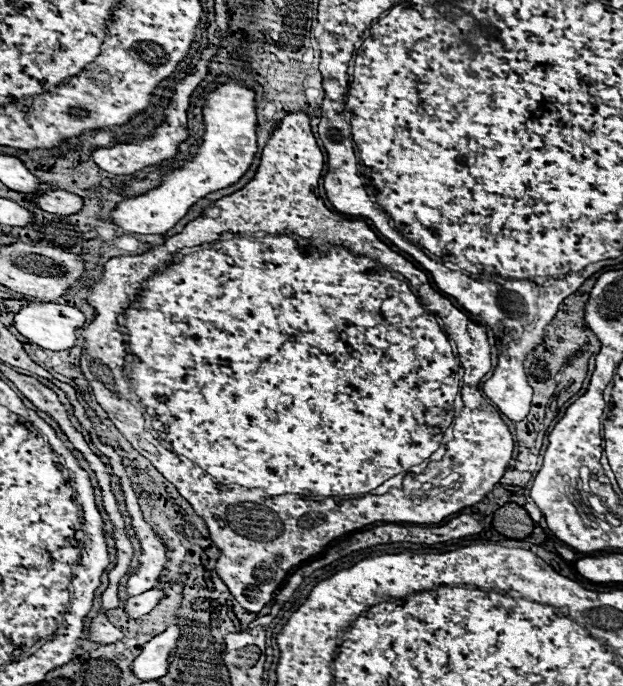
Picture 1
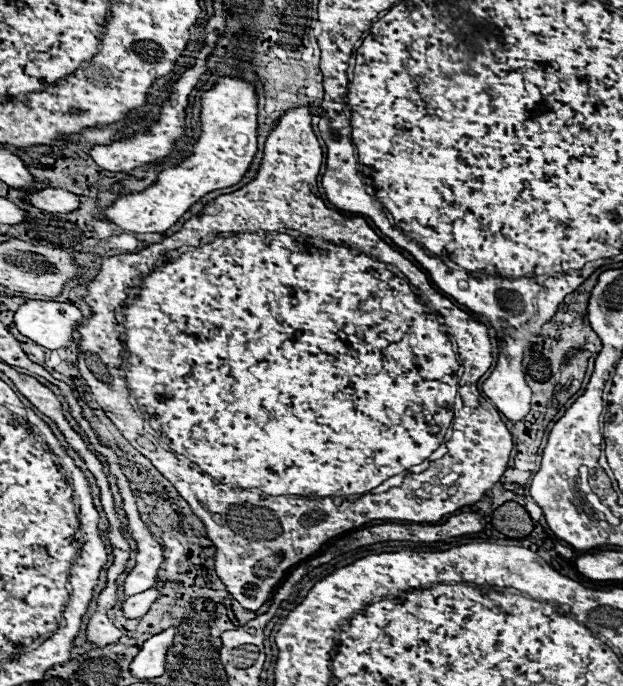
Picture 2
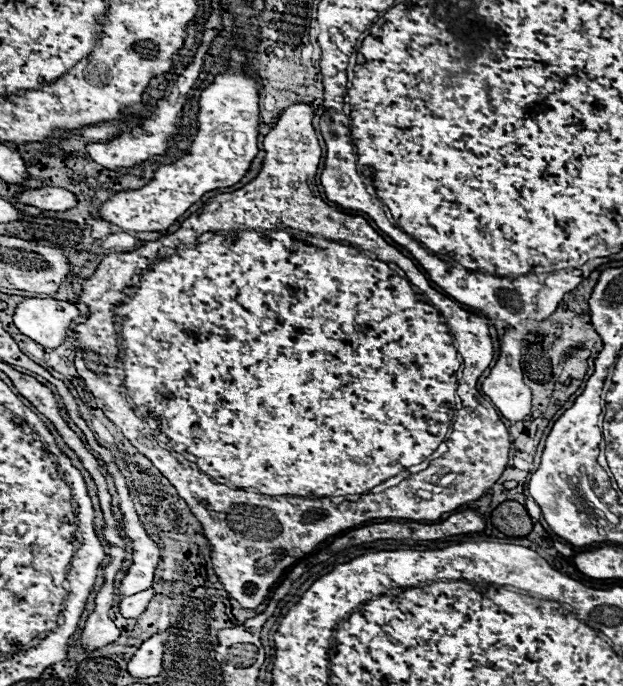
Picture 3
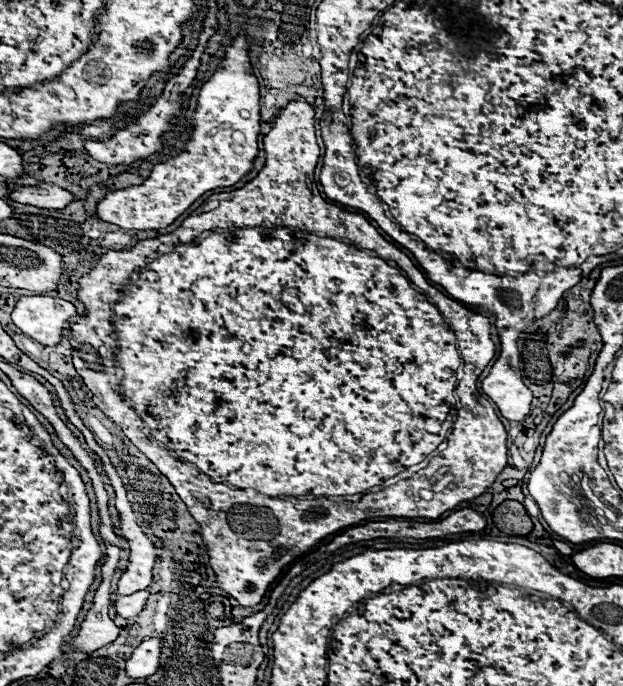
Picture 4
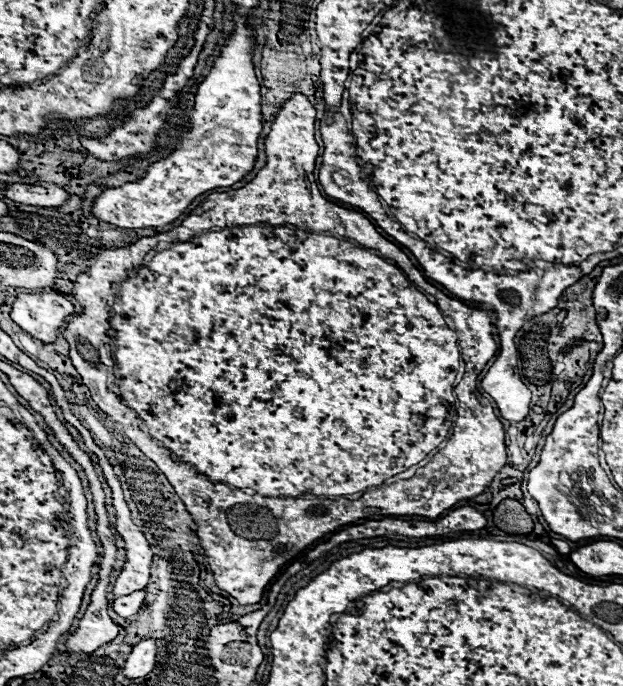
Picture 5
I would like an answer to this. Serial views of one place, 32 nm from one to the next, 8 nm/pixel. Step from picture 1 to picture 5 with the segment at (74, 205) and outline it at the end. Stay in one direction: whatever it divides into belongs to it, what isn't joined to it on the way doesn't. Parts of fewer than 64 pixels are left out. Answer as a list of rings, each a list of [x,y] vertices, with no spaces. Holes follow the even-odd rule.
[[[50,182],[40,184],[4,184],[4,196],[12,202],[42,206],[42,208],[56,208],[68,200],[68,194]]]

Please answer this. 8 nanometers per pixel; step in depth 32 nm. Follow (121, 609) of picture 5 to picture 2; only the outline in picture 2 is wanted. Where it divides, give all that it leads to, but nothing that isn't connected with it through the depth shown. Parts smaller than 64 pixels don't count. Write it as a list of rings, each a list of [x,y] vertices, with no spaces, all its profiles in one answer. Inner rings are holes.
[[[154,588],[146,590],[146,592],[140,592],[140,594],[134,594],[134,596],[128,596],[124,602],[122,602],[122,612],[126,618],[140,618],[142,614],[148,612],[150,604],[158,598],[158,592]]]

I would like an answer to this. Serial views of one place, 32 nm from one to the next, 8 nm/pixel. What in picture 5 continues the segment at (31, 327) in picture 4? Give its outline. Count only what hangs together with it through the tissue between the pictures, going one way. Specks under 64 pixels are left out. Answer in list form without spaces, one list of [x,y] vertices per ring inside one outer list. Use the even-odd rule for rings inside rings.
[[[40,290],[34,294],[18,294],[12,304],[12,320],[30,336],[50,344],[56,340],[64,320],[74,314],[68,302],[56,290]]]

